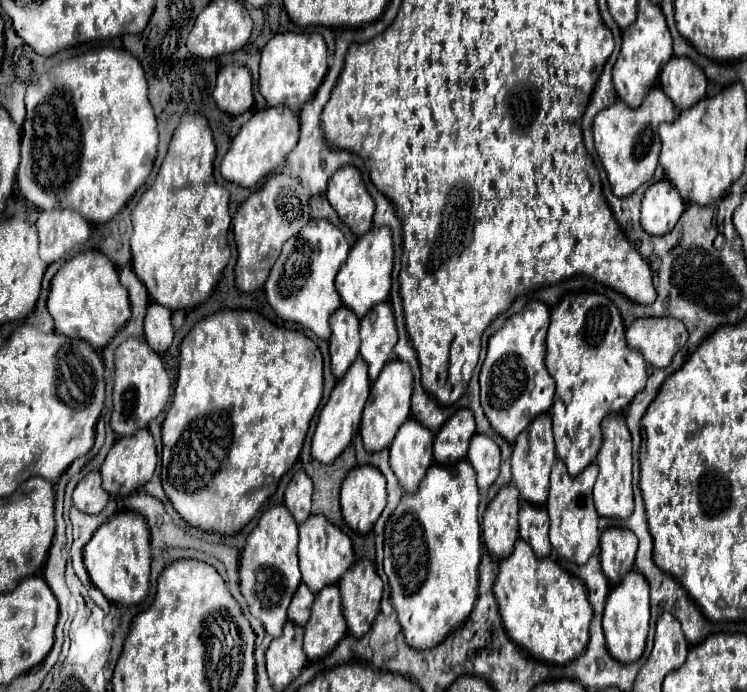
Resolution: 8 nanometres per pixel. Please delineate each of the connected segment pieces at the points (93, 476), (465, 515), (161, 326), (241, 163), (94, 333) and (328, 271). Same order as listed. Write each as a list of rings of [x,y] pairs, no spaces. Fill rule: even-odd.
[[[89,472],[73,490],[73,504],[85,514],[99,514],[109,500],[109,494],[101,486],[101,474]]]
[[[459,460],[455,466],[429,466],[415,494],[405,494],[385,526],[385,574],[391,586],[391,600],[399,624],[411,648],[431,648],[439,644],[453,628],[463,624],[477,600],[477,566],[481,560],[479,530],[479,488],[473,466]]]
[[[151,302],[147,306],[145,340],[155,352],[165,354],[165,350],[169,348],[169,344],[173,340],[173,326],[171,326],[171,310],[169,308],[165,308],[157,302]]]
[[[281,106],[263,108],[255,112],[241,126],[239,134],[233,138],[233,144],[221,162],[221,174],[225,180],[235,182],[239,186],[253,186],[265,174],[271,174],[285,162],[289,152],[295,148],[297,140],[299,140],[299,118],[289,108]]]
[[[87,250],[67,260],[51,280],[47,310],[55,320],[55,330],[77,336],[101,350],[111,336],[129,320],[129,298],[119,282],[115,264],[99,250]]]
[[[309,220],[291,240],[283,244],[281,256],[275,260],[267,278],[267,302],[283,320],[295,322],[329,340],[329,316],[341,306],[335,288],[335,274],[349,254],[349,244],[343,232],[329,220]]]

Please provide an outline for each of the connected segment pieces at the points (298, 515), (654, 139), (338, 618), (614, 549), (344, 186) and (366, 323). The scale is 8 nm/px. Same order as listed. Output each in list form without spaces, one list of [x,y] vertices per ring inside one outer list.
[[[299,470],[291,478],[291,482],[285,490],[285,506],[289,508],[289,512],[293,514],[297,524],[305,522],[311,516],[311,494],[313,494],[311,478],[303,470]]]
[[[653,88],[639,108],[629,108],[625,102],[617,100],[613,106],[599,112],[593,120],[593,138],[595,138],[595,150],[599,154],[599,160],[609,176],[613,194],[623,198],[633,194],[641,184],[649,182],[653,178],[653,172],[657,168],[657,156],[661,150],[659,140],[659,124],[673,122],[675,108],[673,102],[661,92],[661,88]]]
[[[335,584],[325,586],[313,602],[311,618],[305,624],[305,654],[319,660],[347,636],[347,620],[341,608],[341,592]]]
[[[607,528],[599,538],[601,568],[611,586],[619,584],[627,572],[633,570],[637,536],[625,528]]]
[[[339,168],[329,180],[325,196],[343,220],[343,224],[347,224],[355,236],[361,236],[373,226],[375,204],[357,168]]]
[[[377,304],[373,312],[365,314],[361,318],[361,358],[369,366],[369,380],[375,382],[381,368],[389,360],[389,354],[393,352],[397,344],[397,326],[393,318],[391,304]]]

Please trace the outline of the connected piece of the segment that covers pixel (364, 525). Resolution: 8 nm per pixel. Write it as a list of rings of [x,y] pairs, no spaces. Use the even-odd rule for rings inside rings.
[[[369,464],[347,472],[341,486],[341,510],[351,530],[367,534],[385,508],[385,476]]]

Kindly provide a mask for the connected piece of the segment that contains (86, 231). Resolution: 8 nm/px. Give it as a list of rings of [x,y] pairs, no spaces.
[[[59,208],[39,212],[37,232],[41,240],[41,260],[51,264],[63,258],[75,244],[85,242],[91,234],[91,226],[77,210]]]

